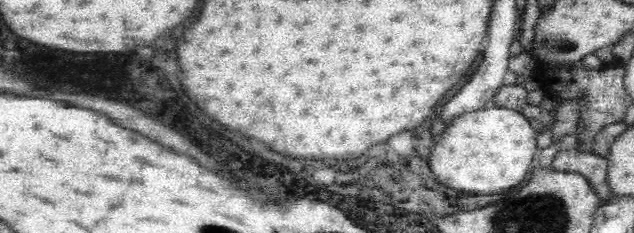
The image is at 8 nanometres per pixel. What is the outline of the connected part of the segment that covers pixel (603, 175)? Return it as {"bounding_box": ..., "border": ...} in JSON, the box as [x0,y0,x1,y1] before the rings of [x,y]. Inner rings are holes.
{"bounding_box":[552,149,614,205],"border":[[[589,149],[561,150],[555,155],[552,169],[578,173],[588,181],[599,205],[606,204],[614,195],[607,181],[607,158],[594,154]]]}

